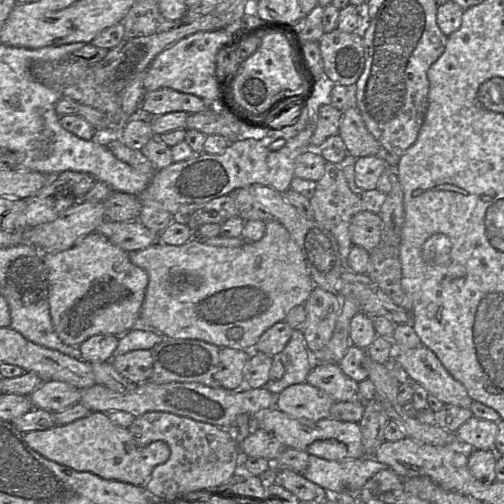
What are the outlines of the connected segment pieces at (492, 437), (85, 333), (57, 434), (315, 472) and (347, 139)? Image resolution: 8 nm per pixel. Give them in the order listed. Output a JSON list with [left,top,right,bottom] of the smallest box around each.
[[455,415,498,456],[42,231,149,346],[24,411,170,487],[302,455,389,497],[338,105,382,157]]

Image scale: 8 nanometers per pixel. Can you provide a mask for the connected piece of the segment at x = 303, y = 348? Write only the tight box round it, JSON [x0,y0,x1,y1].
[264,330,314,395]

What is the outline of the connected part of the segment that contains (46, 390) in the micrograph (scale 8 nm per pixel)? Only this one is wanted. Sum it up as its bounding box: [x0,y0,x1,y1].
[30,381,81,413]

